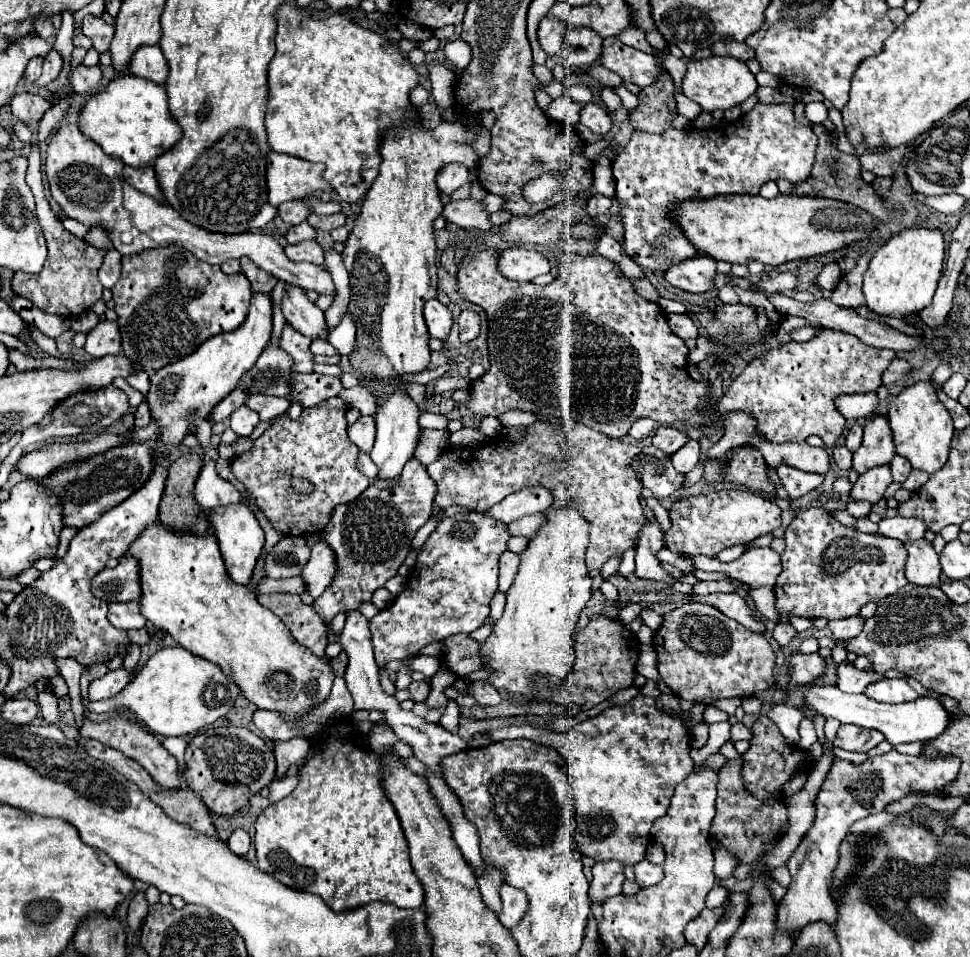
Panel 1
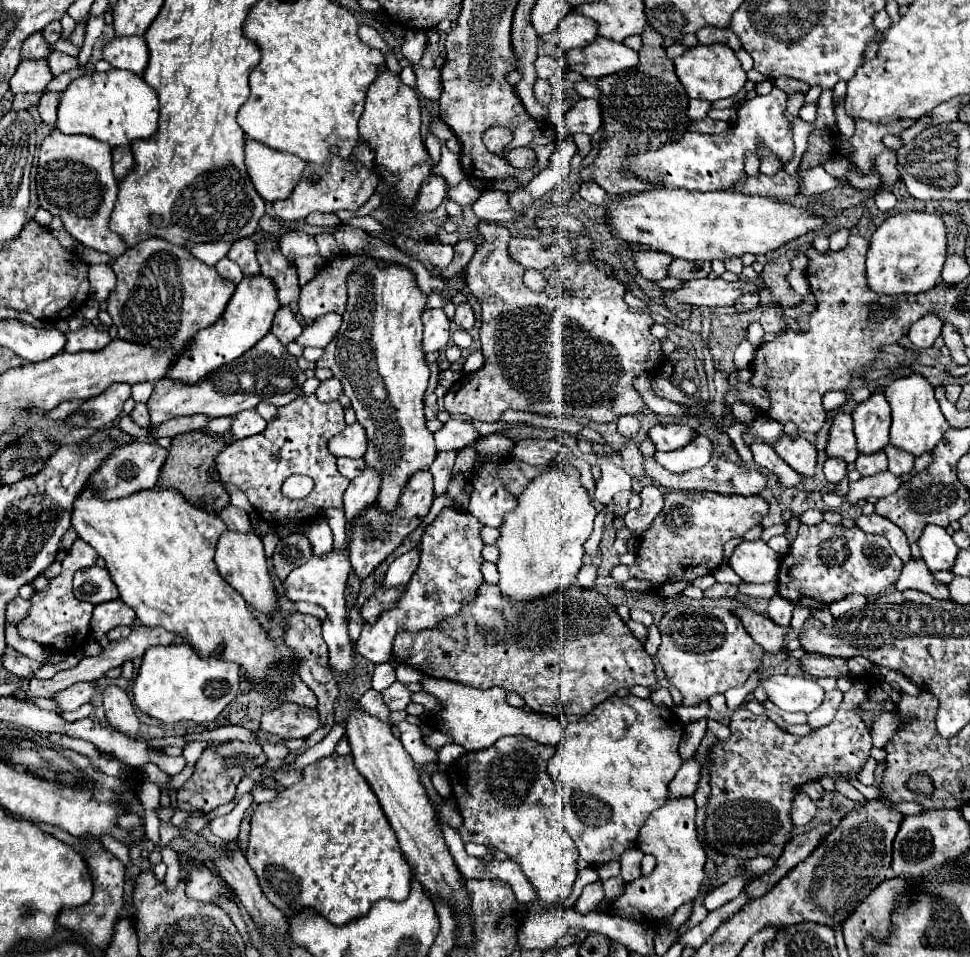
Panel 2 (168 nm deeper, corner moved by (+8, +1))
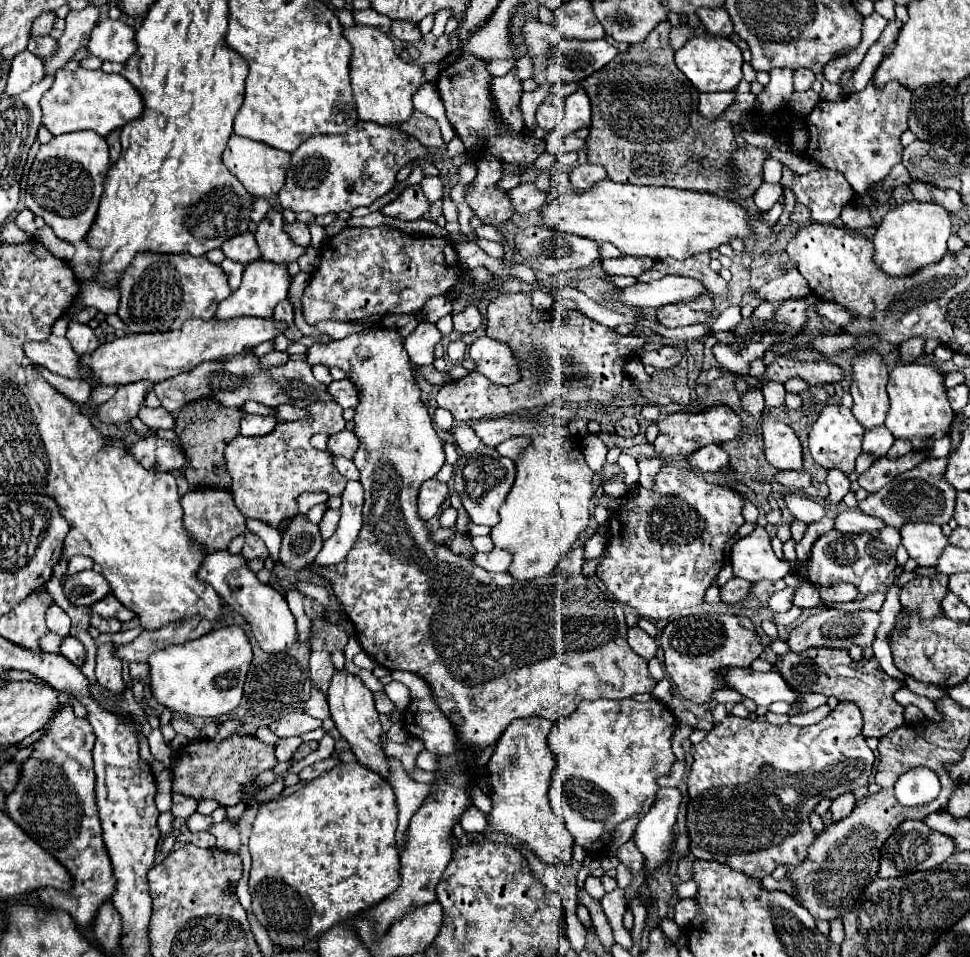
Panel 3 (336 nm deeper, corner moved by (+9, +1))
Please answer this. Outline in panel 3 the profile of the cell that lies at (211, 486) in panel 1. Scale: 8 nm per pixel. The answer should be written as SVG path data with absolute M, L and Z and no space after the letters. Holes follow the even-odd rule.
M245 531L243 533L243 537L245 537L245 545L243 545L243 551L241 551L241 555L245 557L245 559L257 559L257 557L263 557L263 559L267 559L269 557L269 551L267 551L267 547L265 547L265 543L253 533L253 531Z

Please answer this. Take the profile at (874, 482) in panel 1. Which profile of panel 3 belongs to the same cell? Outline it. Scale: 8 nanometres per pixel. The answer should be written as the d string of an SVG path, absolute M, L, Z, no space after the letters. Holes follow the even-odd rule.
M883 425L883 427L875 427L871 431L865 431L863 437L863 453L873 455L875 459L881 459L887 455L889 447L893 445L895 437L891 435L891 431Z

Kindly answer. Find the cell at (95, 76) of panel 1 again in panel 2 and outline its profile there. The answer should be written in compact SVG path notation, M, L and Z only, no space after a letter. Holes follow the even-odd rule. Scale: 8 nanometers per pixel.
M52 51L46 61L48 61L48 67L50 67L52 75L60 75L64 71L70 71L72 67L78 67L78 59L76 57L70 57L70 55L60 53L60 51Z

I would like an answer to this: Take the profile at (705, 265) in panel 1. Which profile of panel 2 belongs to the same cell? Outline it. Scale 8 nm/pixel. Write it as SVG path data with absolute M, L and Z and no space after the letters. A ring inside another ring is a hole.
M634 251L632 253L632 259L634 259L634 267L638 269L638 273L644 277L644 279L650 279L650 281L658 281L658 279L664 279L668 273L668 265L672 263L672 257L670 255L664 255L664 253L658 253L658 251Z

